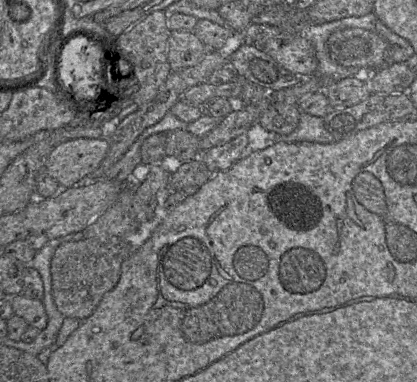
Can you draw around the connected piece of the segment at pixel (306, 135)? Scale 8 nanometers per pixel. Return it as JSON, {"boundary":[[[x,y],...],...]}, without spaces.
{"boundary":[[[301,112],[297,128],[288,135],[280,135],[270,131],[270,140],[273,143],[287,142],[314,142],[329,144],[334,142],[333,136],[326,129],[323,118]]]}

